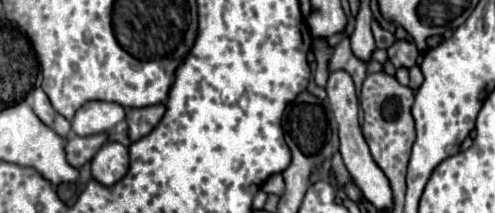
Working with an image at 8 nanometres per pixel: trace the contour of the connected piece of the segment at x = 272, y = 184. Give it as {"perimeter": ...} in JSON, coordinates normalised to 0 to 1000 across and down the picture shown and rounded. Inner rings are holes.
{"perimeter":[[[570,817],[549,822],[531,869],[531,892],[539,911],[558,911],[568,920],[574,906],[576,869]]]}

